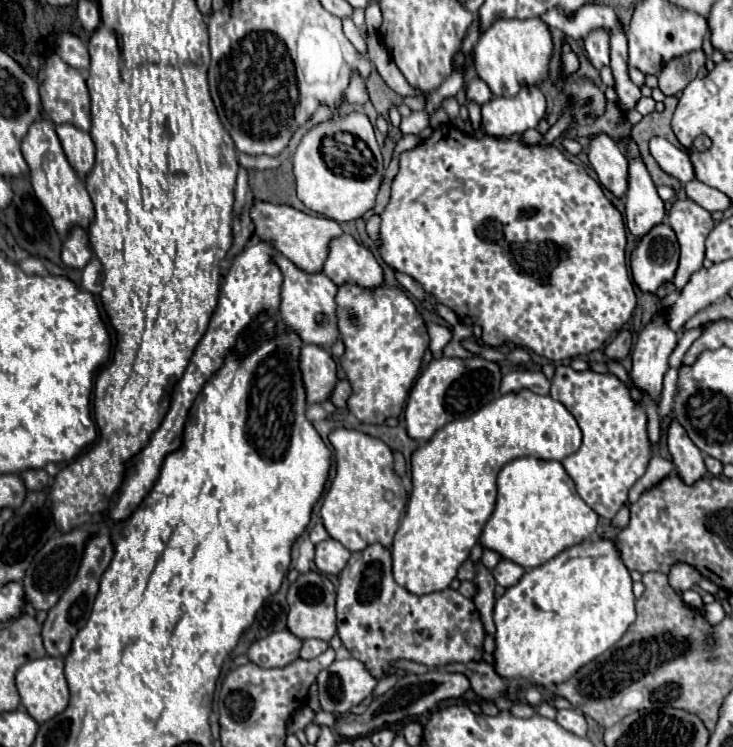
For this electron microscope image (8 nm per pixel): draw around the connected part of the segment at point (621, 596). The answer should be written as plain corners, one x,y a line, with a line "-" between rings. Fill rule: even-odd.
608,537
586,539
558,553
548,563
534,567
522,579
508,587
494,605
496,623
496,671
506,679
524,677
536,685
554,685
566,681
582,665
594,661
612,647
636,621
632,577
624,565
616,543

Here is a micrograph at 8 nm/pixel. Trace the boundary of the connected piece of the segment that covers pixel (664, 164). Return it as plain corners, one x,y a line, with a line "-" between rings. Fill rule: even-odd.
652,137
650,139
650,153
656,159
656,163
660,165
660,169
664,173
668,173
670,177
688,183
694,179
694,169
692,163
688,161
688,155
678,149
676,145
668,143
664,137

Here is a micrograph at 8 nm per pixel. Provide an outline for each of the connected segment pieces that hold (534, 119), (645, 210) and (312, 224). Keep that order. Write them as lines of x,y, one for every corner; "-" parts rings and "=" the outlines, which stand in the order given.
534,85
520,89
516,97
494,97
482,105
482,131
486,135
510,137
534,129
544,117
546,99
=
630,135
618,137
618,143
624,141
624,155
628,159
628,191
626,191
626,221
628,229
642,237
648,229
664,221
664,201
656,193
656,185
650,179
650,173
642,161
638,145
=
254,201
250,209
250,219
256,227
256,235
260,241
270,243
278,253
282,253
294,265
298,265
302,271
308,271
308,273
322,271
324,259
328,255
328,241
342,233
340,225
334,219
328,219
328,217
318,219
290,205
274,205
268,201

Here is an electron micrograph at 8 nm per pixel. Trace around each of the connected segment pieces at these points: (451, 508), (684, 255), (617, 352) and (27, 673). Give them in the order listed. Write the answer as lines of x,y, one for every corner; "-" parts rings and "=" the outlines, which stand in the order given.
530,389
506,393
484,405
474,415
444,425
428,443
418,447
412,455
412,495
392,545
396,583
414,595
444,591
456,577
462,561
468,559
470,549
478,541
484,523
494,511
498,471
508,461
518,457
562,461
564,457
576,453
580,441
580,427
576,419
568,413
568,409
552,397
536,395
=
690,199
676,201
668,213
668,223
676,231
678,243
680,243
680,267
676,273
676,289
680,289
688,277
702,267
704,261
704,241
706,235
712,231
714,221
710,213
696,205
=
620,331
618,337
612,343
606,345
604,353
606,353
606,357
610,361
620,361
620,359
628,357
630,347
632,347
632,335
630,335
630,331
=
42,657
24,663
16,673
16,687
26,711
38,721
44,723
58,713
62,713
68,705
68,683
64,677
64,659
62,657

